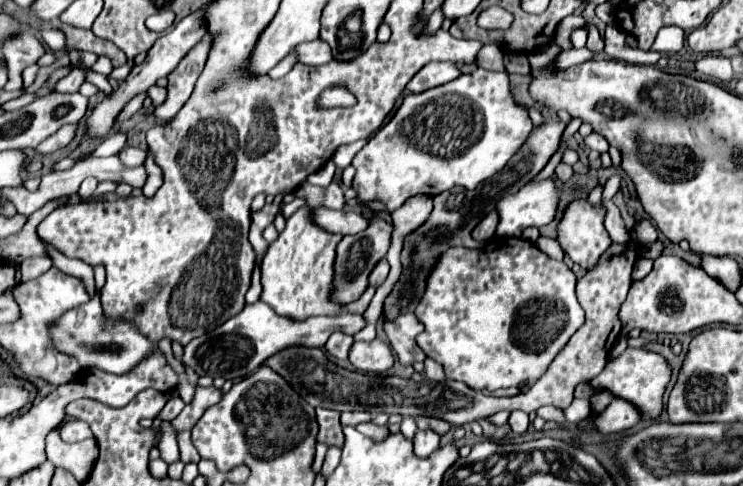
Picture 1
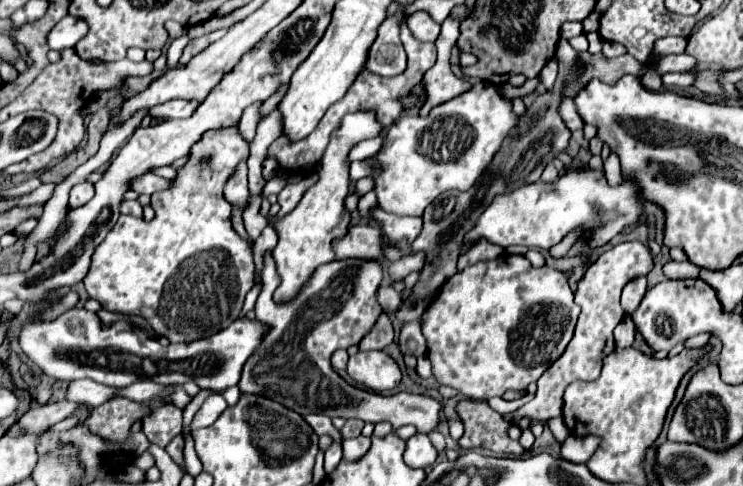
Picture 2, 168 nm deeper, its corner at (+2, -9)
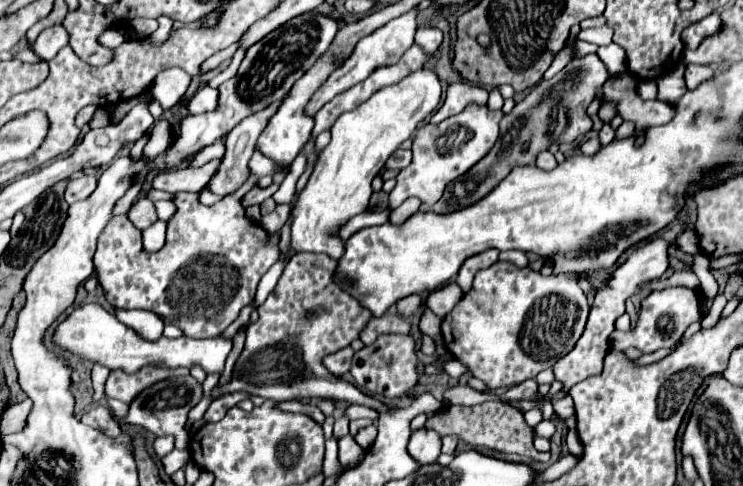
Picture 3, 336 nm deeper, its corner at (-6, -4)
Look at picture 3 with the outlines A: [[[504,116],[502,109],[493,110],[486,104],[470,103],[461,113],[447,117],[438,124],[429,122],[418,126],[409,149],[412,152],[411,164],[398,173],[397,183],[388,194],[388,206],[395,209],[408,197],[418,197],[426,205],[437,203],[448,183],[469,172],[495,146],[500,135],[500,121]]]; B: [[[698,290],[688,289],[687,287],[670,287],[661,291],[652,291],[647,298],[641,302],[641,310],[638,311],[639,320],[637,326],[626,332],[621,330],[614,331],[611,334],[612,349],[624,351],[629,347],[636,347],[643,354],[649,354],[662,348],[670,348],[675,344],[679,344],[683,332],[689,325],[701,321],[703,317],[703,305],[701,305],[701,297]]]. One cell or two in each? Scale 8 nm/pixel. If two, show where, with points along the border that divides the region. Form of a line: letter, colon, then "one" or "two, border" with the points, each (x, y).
A: one
B: one

